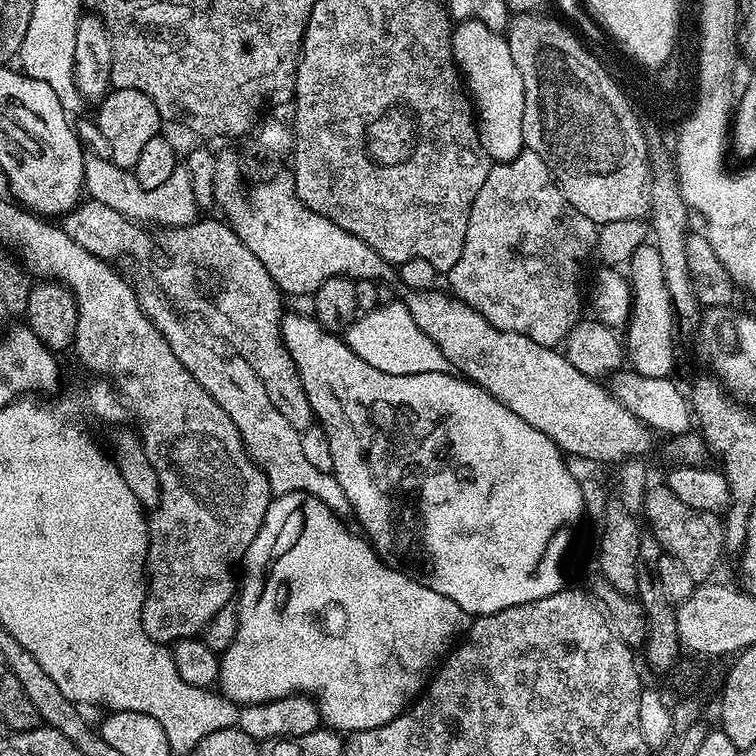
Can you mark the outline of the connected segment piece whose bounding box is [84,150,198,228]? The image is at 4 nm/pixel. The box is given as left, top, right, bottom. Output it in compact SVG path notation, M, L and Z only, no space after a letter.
M95 152L84 154L84 192L102 206L110 206L110 210L118 210L133 224L141 226L159 226L160 228L181 228L193 224L198 218L198 205L194 198L194 182L190 182L187 167L177 166L174 174L162 182L154 190L146 190L138 182L135 171L120 168L111 159Z

